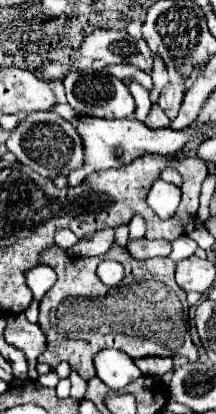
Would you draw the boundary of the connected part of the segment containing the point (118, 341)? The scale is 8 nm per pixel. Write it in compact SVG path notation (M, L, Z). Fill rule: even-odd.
M114 242L106 252L106 260L124 262L126 274L122 282L112 288L104 286L96 276L96 266L102 260L104 256L86 260L74 258L60 246L50 246L40 256L40 264L54 268L58 280L40 300L38 324L46 332L48 348L38 356L38 362L46 362L52 370L60 362L68 362L84 380L92 380L96 376L92 360L104 348L122 350L130 358L184 356L190 362L196 362L198 350L192 344L188 330L186 292L180 292L180 286L174 280L176 262L170 258L136 260L126 248Z

